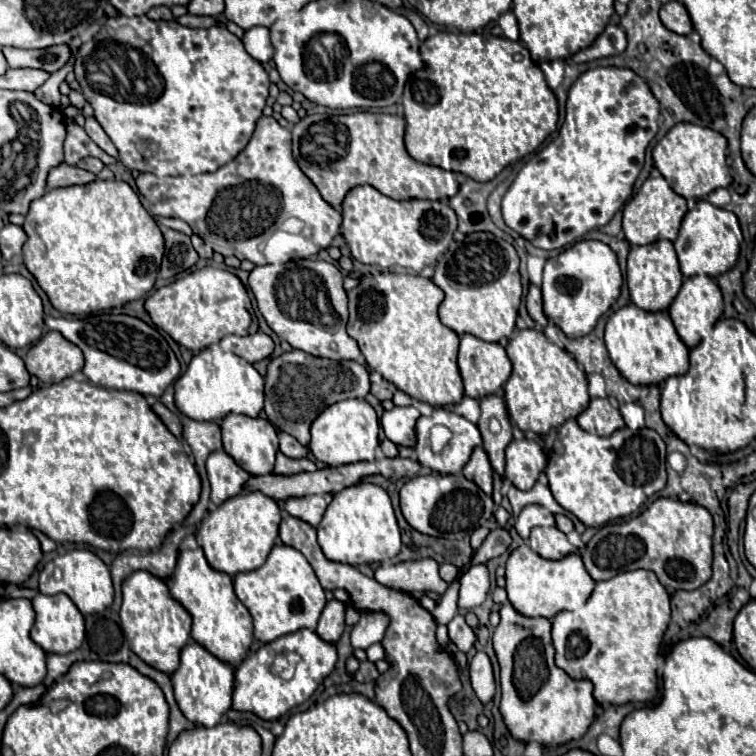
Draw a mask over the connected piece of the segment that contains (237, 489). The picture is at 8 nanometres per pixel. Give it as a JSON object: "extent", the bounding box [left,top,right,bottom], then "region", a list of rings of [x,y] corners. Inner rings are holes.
{"extent":[207,451,251,505],"region":[[[213,451],[213,455],[209,455],[207,475],[211,483],[211,501],[215,505],[239,495],[251,477],[245,469],[237,467],[233,457],[225,455],[225,451]]]}

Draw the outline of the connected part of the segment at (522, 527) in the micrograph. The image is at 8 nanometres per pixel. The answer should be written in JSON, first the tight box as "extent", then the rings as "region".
{"extent":[515,505,555,539],"region":[[[529,505],[521,511],[521,515],[515,521],[515,529],[517,533],[527,539],[529,531],[537,525],[545,525],[545,527],[553,527],[555,525],[555,517],[553,513],[549,513],[547,509],[543,509],[541,505]]]}

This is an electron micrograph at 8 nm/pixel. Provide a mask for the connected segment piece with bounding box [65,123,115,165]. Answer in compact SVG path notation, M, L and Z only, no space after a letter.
M67 123L67 137L65 137L65 163L75 165L83 157L97 157L105 165L115 163L113 157L109 157L105 151L101 151L85 133L85 129L77 123Z

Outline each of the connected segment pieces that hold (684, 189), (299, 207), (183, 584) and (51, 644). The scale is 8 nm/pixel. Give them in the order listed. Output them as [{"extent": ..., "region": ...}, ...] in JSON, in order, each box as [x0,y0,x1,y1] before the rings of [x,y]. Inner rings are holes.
[{"extent":[653,123,733,199],"region":[[[677,123],[653,149],[653,161],[659,173],[669,181],[671,189],[685,199],[703,199],[719,187],[729,187],[733,181],[727,167],[727,139],[695,123]]]},{"extent":[137,117,341,265],"region":[[[261,117],[247,147],[215,173],[181,177],[141,173],[137,177],[137,189],[151,203],[151,215],[183,219],[213,251],[231,251],[237,259],[249,259],[255,265],[313,257],[331,245],[341,227],[341,213],[319,195],[311,179],[297,167],[291,155],[291,131],[287,129],[285,133],[285,127],[281,127],[275,117]],[[289,217],[297,217],[305,223],[303,233],[285,239],[285,245],[289,245],[285,249],[263,247]]]},{"extent":[171,549,253,663],"region":[[[183,549],[177,557],[177,567],[171,575],[171,597],[177,599],[193,617],[191,637],[225,663],[241,661],[253,643],[253,621],[247,607],[233,591],[233,579],[227,573],[213,569],[203,549]]]},{"extent":[31,593,85,653],"region":[[[63,593],[33,597],[37,613],[31,637],[45,653],[69,653],[81,647],[85,639],[85,621],[77,605]]]}]

